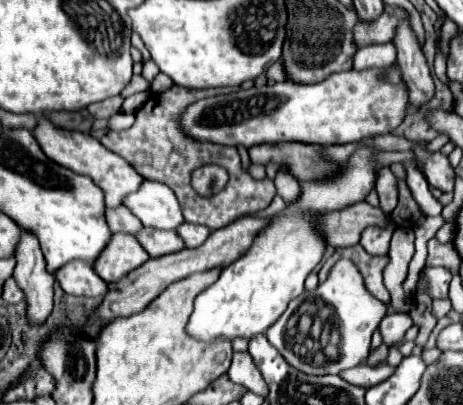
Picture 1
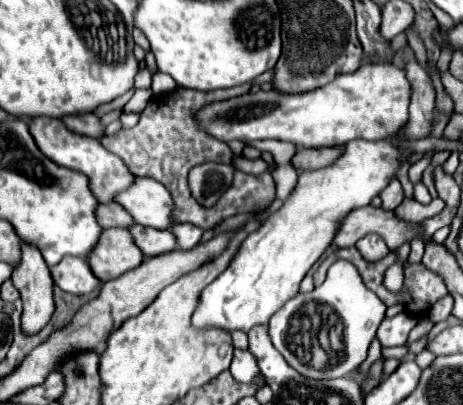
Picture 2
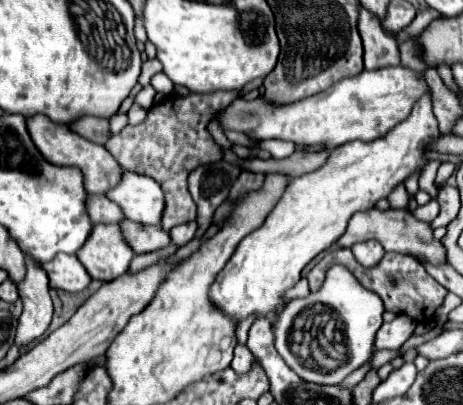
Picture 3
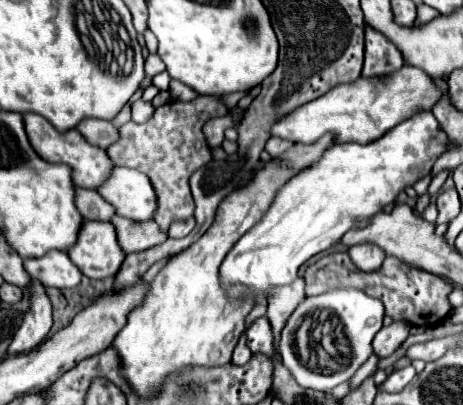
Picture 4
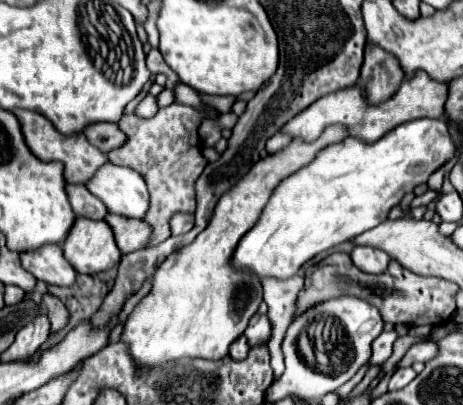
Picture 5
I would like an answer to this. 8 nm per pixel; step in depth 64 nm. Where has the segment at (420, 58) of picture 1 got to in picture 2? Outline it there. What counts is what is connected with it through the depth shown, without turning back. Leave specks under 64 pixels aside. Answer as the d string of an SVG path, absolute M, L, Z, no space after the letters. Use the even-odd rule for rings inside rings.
M404 44L402 50L404 50L404 72L412 86L406 138L424 138L432 126L432 108L434 108L436 90L426 68L416 60L414 50L408 44Z

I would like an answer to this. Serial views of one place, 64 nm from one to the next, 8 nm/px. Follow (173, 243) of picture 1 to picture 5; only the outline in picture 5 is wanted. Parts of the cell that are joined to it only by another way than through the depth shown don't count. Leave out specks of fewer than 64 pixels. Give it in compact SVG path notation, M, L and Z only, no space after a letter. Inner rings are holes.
M108 214L106 222L112 226L114 236L116 236L116 244L122 254L146 248L148 242L152 240L152 226L144 220Z

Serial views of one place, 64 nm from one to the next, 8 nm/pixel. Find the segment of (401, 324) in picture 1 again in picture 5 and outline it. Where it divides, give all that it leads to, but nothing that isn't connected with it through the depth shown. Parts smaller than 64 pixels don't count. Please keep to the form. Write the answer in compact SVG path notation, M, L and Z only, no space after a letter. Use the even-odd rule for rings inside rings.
M384 330L374 342L372 342L372 356L370 356L370 364L382 364L392 356L392 344L396 342L398 332L392 330Z

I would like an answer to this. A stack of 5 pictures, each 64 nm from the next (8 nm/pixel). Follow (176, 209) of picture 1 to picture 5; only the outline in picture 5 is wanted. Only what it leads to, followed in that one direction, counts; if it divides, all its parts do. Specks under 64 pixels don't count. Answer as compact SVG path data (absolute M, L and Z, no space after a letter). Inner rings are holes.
M106 162L104 168L96 172L96 180L86 186L106 204L108 212L112 214L126 218L144 218L150 208L148 186L144 178L132 168Z

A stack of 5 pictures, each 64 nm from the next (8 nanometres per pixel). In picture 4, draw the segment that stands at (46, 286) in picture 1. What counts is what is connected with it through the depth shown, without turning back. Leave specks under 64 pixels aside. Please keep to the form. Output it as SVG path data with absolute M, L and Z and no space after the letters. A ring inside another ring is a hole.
M32 278L30 286L26 288L30 292L30 308L24 314L22 326L14 334L14 340L10 344L12 354L24 354L42 344L52 328L52 304L46 294L44 284L38 278Z

